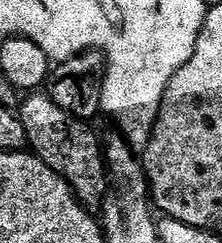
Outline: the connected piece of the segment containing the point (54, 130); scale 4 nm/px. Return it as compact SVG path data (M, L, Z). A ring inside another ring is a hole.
M36 91L21 100L18 110L22 127L26 127L28 149L50 167L72 189L77 201L89 211L96 211L103 206L110 188L110 179L106 174L102 141L91 128L89 122L80 121L74 115L62 111L43 92Z

